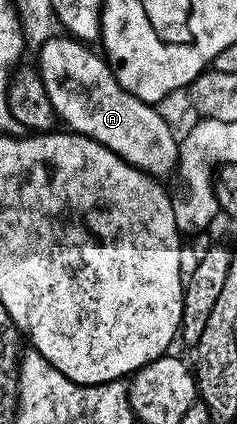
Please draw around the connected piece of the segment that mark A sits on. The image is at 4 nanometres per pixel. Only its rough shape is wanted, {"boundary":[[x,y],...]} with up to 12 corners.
{"boundary":[[71,36],[38,48],[69,131],[164,180],[182,157],[153,103]]}

